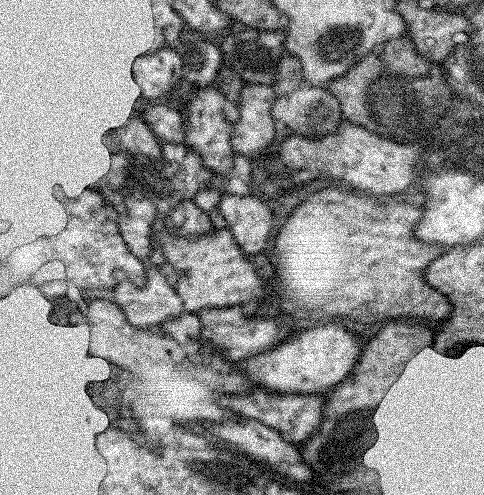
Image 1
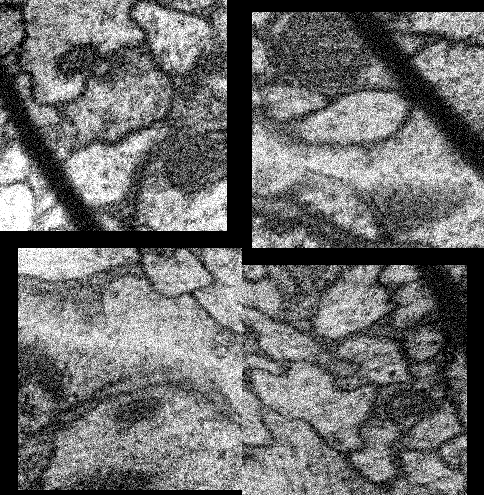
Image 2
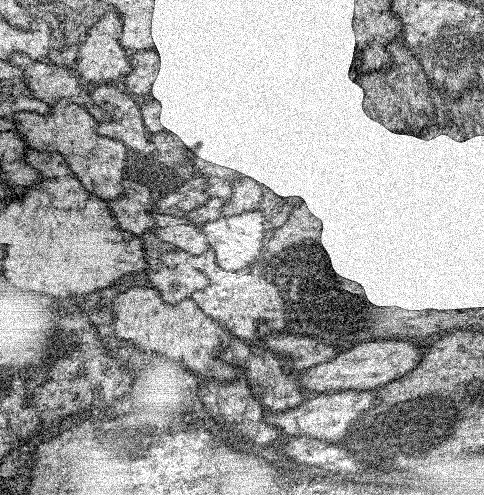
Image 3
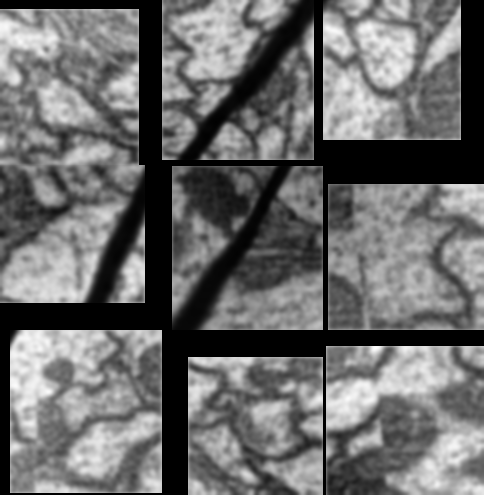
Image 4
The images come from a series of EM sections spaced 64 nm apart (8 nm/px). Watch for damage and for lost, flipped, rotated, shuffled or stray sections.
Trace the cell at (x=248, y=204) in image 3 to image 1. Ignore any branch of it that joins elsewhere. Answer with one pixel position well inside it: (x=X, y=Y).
(x=237, y=181)

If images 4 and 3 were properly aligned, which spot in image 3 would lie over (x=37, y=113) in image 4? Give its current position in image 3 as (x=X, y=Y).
(x=40, y=93)

